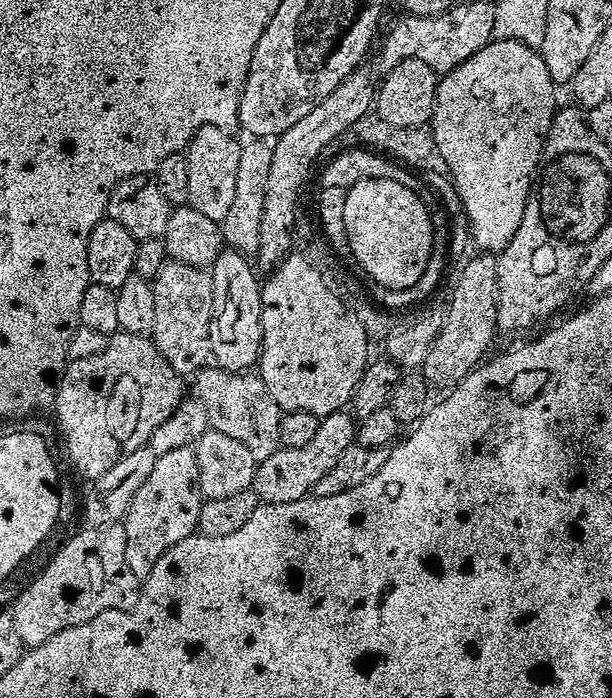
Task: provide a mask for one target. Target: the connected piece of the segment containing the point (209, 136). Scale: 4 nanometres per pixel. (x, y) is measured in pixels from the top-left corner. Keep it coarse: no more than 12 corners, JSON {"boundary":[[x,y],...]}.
{"boundary":[[218,124],[186,149],[187,203],[223,222],[242,144]]}

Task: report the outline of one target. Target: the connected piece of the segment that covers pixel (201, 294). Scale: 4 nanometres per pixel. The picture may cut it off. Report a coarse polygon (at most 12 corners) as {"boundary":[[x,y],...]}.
{"boundary":[[169,259],[152,280],[150,334],[170,366],[213,359],[213,273]]}

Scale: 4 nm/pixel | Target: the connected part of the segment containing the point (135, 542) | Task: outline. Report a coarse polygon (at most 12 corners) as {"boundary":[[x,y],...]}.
{"boundary":[[195,447],[159,453],[122,521],[128,568],[199,529]]}

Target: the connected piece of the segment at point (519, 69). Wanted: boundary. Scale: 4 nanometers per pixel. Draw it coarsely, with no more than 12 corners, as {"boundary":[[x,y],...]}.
{"boundary":[[493,39],[430,131],[477,249],[518,230],[557,111],[539,51]]}

